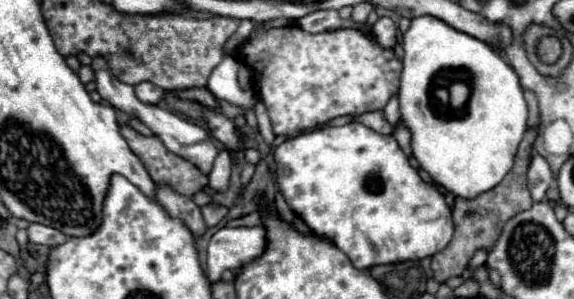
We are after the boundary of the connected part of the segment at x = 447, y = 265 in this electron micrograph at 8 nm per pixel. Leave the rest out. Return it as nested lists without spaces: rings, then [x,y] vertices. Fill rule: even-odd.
[[[529,128],[525,132],[525,136],[523,136],[523,140],[519,144],[517,156],[515,156],[515,166],[511,168],[511,172],[491,192],[485,192],[483,196],[477,196],[475,200],[455,198],[455,206],[453,206],[455,234],[453,234],[451,242],[447,244],[447,248],[441,250],[441,252],[437,252],[433,256],[433,262],[431,262],[433,280],[445,282],[451,276],[461,276],[463,270],[467,268],[469,260],[473,258],[473,254],[475,254],[477,248],[491,248],[495,244],[495,240],[499,238],[499,232],[501,232],[503,224],[511,216],[515,216],[515,214],[531,208],[533,200],[529,196],[525,172],[527,172],[527,166],[529,166],[529,158],[531,158],[531,150],[533,150],[535,136],[537,136],[537,128]]]

